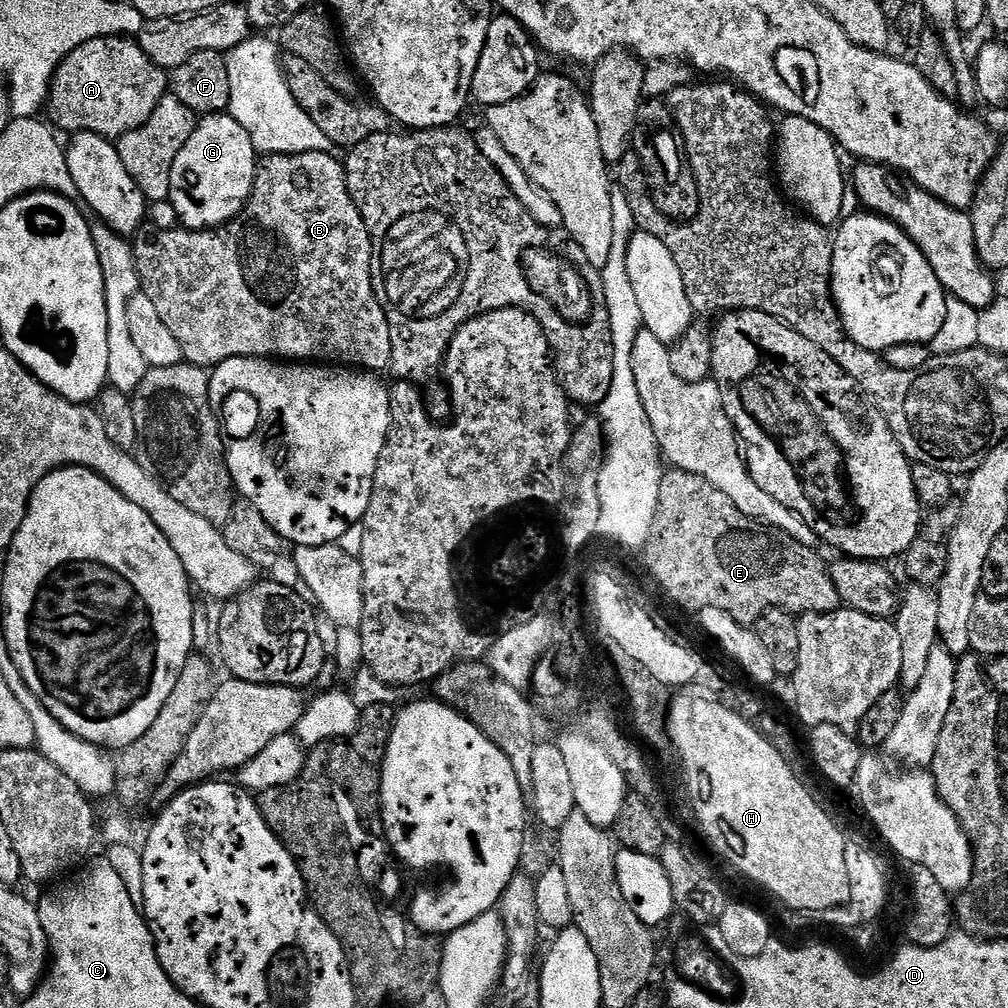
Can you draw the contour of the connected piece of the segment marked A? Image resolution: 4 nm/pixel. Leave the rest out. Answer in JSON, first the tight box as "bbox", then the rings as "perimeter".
{"bbox":[46,35,169,138],"perimeter":[[[121,35],[99,36],[75,48],[60,63],[46,109],[52,115],[51,123],[61,133],[97,132],[119,138],[143,126],[169,92],[169,73],[148,57],[139,42]]]}

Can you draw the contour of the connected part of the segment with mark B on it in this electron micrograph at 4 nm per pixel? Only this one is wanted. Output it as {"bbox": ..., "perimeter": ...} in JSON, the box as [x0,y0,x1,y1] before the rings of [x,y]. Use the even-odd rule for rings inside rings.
{"bbox":[134,152,392,374],"perimeter":[[[303,152],[297,156],[268,156],[266,162],[272,168],[257,171],[256,181],[252,187],[252,196],[248,199],[248,207],[244,209],[242,215],[235,222],[229,223],[227,226],[221,227],[219,230],[173,230],[170,232],[153,231],[153,236],[139,237],[140,245],[136,244],[134,251],[136,254],[136,269],[140,275],[140,291],[146,294],[146,298],[150,298],[150,302],[154,302],[154,310],[158,310],[158,318],[162,318],[162,322],[166,322],[170,334],[174,334],[174,338],[178,338],[178,342],[182,346],[182,354],[187,363],[194,364],[198,368],[205,370],[211,369],[217,364],[221,364],[224,360],[229,360],[235,356],[255,356],[257,358],[283,358],[288,362],[335,362],[340,366],[351,366],[356,370],[367,370],[372,374],[380,374],[391,365],[392,362],[392,343],[390,342],[390,326],[388,319],[384,313],[384,308],[378,302],[376,291],[372,285],[372,239],[366,230],[366,222],[362,218],[362,214],[356,208],[356,203],[352,201],[352,197],[348,195],[348,178],[346,168],[343,163],[340,164],[335,160],[335,155],[327,152]]]}

